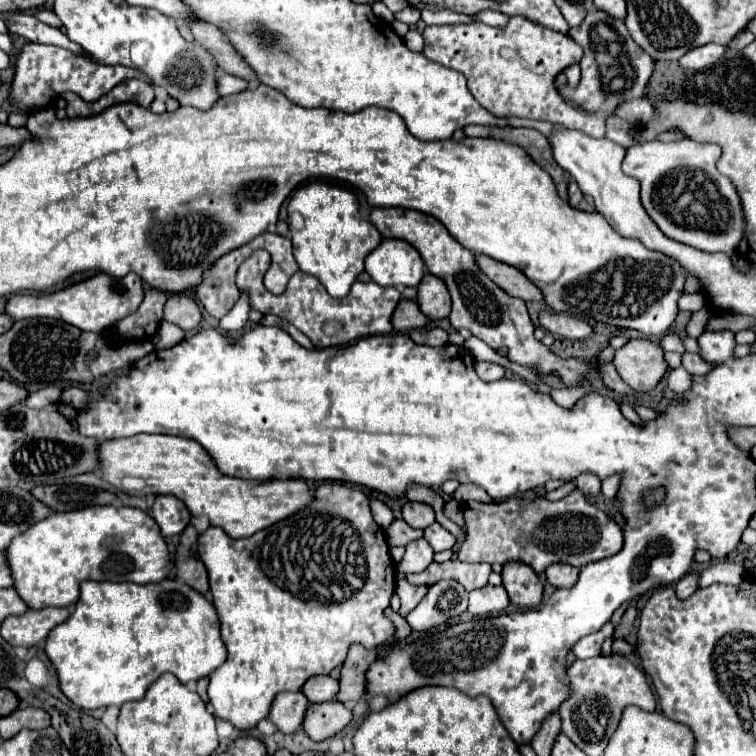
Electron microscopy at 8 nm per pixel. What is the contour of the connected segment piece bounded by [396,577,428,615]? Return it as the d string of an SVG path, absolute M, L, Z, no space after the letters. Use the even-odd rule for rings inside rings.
M404 577L398 579L398 583L396 583L396 593L398 593L400 601L402 601L400 615L406 615L408 611L412 611L412 609L422 601L422 597L426 595L426 591L428 591L428 587L422 587L422 585L414 587L414 585L410 585Z

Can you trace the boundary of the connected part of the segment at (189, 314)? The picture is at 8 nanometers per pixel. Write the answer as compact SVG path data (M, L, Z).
M170 295L164 307L164 321L178 325L182 331L194 331L202 321L202 313L192 297Z

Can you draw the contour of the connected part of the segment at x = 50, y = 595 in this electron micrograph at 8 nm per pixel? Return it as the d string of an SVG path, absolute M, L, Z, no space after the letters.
M114 505L54 513L26 533L14 537L6 549L6 557L14 587L30 609L74 605L84 579L158 583L168 577L168 567L172 563L172 553L154 517L136 507Z

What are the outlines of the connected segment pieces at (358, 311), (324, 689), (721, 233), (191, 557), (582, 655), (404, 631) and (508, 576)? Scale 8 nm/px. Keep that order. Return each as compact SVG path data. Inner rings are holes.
M254 251L238 269L236 285L240 291L248 293L250 309L260 311L262 315L274 313L274 315L286 319L296 329L300 329L304 335L308 335L310 341L318 349L348 345L360 337L394 331L390 319L396 309L396 303L402 299L402 295L396 287L380 287L374 281L370 281L370 283L356 281L346 299L334 299L326 293L326 289L322 287L322 283L316 277L296 271L290 277L288 289L282 295L270 295L270 291L266 291L266 287L264 287L264 273L268 271L268 267L270 267L270 253Z
M316 675L304 683L302 691L310 703L332 701L338 693L338 679L334 679L330 675Z
M688 137L672 143L642 141L626 151L622 171L640 181L642 205L666 237L700 251L722 251L734 257L744 237L746 221L734 183L716 169L720 153L722 147L716 147L716 143L694 143ZM688 203L700 203L700 213L690 213Z
M188 525L176 547L174 563L178 567L178 577L182 581L190 583L190 587L194 587L200 593L206 593L210 587L208 571L196 553L196 543L198 543L198 531L194 529L194 525Z
M608 621L600 631L587 635L581 638L578 643L574 643L572 653L578 655L576 659L588 659L588 657L600 655L604 639L608 635L612 635L612 631L614 631L614 625L612 625L612 621Z
M386 609L386 615L394 621L394 625L396 625L396 639L406 639L408 635L410 635L410 627L408 627L408 623L404 621L404 617L400 617L398 613L394 613L392 609Z
M508 563L502 571L502 585L506 587L510 601L518 607L530 609L538 607L542 603L544 585L540 583L538 575L532 571L532 567L524 563Z

